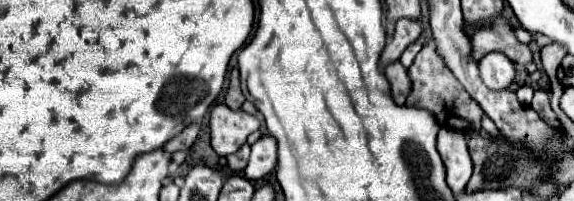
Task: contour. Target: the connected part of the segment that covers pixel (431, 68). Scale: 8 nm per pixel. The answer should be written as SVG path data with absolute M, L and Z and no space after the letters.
M434 40L424 44L424 48L418 52L416 62L412 62L408 72L412 78L412 92L406 100L406 106L430 110L442 128L452 128L452 130L460 130L460 132L470 132L470 130L482 132L484 110L464 92L462 84L456 80L452 70L444 64L442 56L436 52Z

